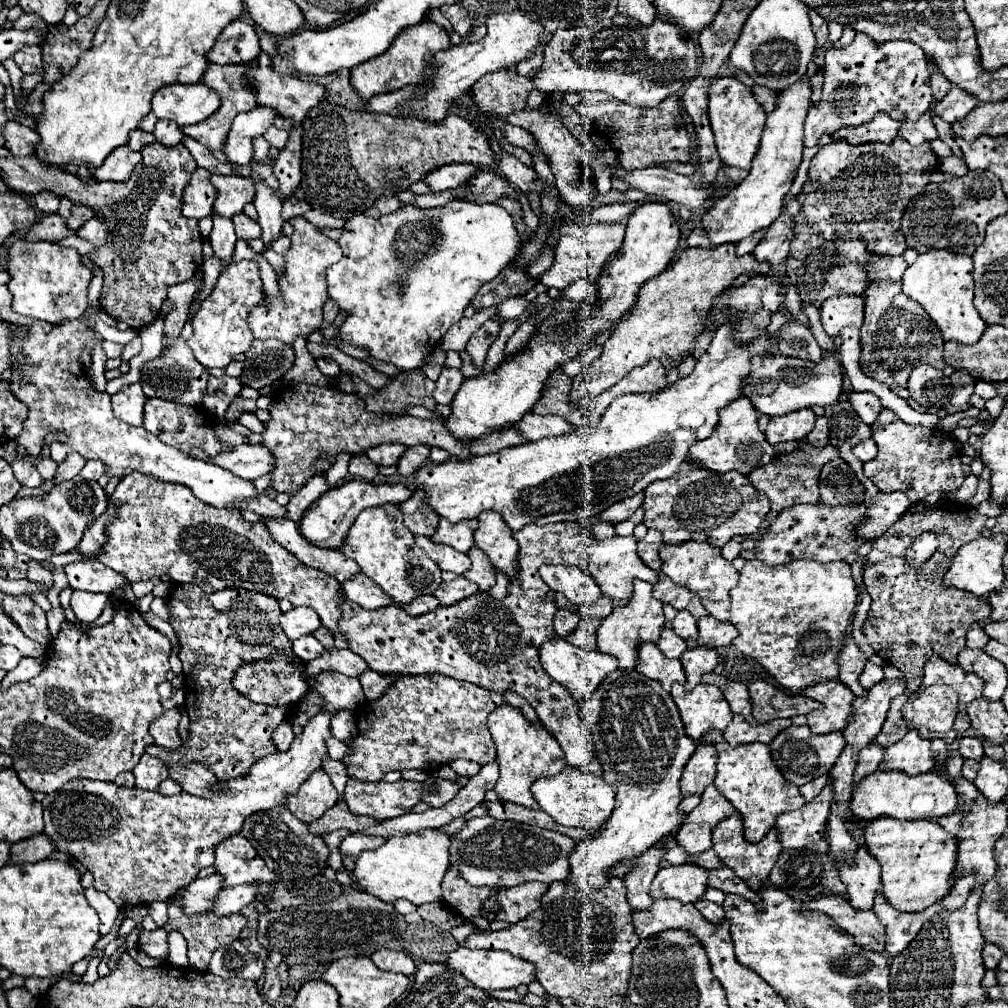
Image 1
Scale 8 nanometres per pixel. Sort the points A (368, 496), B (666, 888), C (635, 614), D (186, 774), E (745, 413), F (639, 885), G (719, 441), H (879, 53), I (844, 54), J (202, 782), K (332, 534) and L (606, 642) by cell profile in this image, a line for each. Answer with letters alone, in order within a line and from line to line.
A K
B
C L
D J
E G
F
H I

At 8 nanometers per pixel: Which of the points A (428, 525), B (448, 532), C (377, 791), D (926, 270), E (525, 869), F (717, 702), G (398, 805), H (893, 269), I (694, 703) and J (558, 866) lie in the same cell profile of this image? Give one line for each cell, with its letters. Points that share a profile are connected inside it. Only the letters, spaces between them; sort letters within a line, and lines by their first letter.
A
B
C G
D
E J
F I
H

